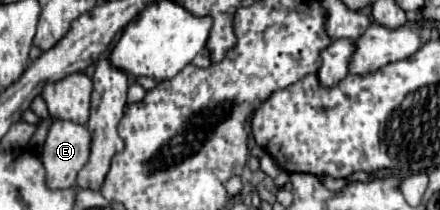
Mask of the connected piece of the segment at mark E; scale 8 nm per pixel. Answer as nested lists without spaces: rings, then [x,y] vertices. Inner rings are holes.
[[[54,119],[50,129],[48,129],[48,137],[44,141],[44,149],[40,155],[40,159],[46,167],[48,187],[66,189],[66,187],[76,185],[76,175],[86,165],[86,161],[90,157],[90,145],[92,145],[92,135],[90,135],[86,125],[76,125],[72,121]]]

